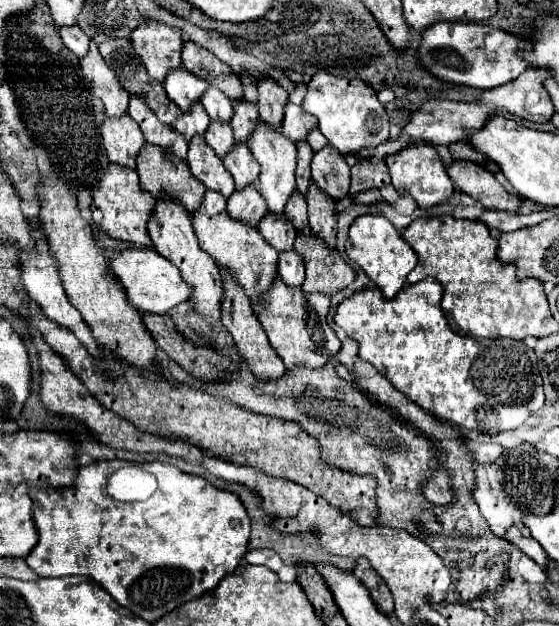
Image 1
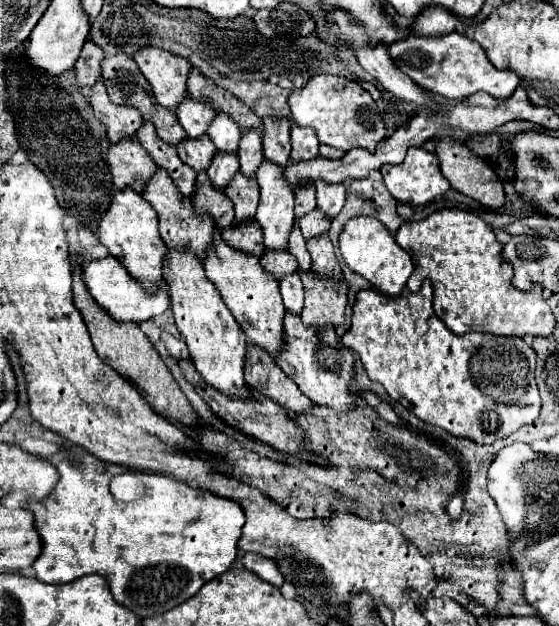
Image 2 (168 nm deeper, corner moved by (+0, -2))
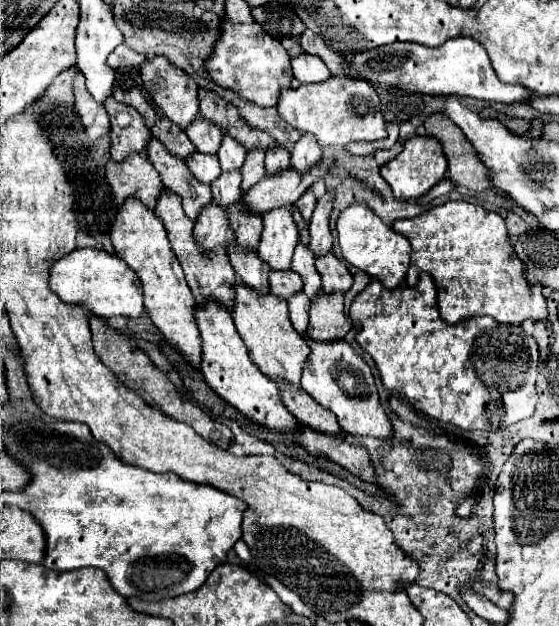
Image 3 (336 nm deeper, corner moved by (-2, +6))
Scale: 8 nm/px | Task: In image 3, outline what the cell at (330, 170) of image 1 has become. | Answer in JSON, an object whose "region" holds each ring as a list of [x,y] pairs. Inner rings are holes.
{"region":[[[326,193],[322,199],[318,199],[318,205],[314,209],[314,215],[310,219],[310,251],[314,257],[322,257],[332,249],[332,233],[328,227],[328,215],[330,215],[330,205],[332,205],[332,195]]]}

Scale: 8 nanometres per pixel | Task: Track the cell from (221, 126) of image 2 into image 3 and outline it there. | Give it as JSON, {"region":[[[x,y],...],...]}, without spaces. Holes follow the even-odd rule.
{"region":[[[224,137],[218,151],[218,159],[220,159],[222,171],[242,169],[246,159],[246,149],[242,149],[242,145],[238,145],[238,141],[234,141],[232,137]]]}

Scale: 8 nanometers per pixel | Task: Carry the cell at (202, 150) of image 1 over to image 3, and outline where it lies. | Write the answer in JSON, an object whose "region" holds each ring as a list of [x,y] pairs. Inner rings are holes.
{"region":[[[216,203],[202,209],[198,221],[194,223],[194,239],[202,245],[204,251],[228,247],[230,243],[234,243],[236,237],[230,229],[226,209],[220,209]]]}

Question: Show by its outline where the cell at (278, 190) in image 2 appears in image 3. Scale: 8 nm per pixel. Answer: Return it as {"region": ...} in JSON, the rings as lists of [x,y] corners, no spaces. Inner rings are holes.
{"region":[[[290,207],[272,209],[264,215],[264,231],[258,257],[274,271],[290,269],[294,247],[298,245],[298,229],[292,221]]]}

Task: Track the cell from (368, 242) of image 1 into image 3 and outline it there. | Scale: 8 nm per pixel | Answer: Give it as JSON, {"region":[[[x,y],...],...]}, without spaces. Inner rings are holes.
{"region":[[[362,205],[346,207],[336,221],[336,231],[342,257],[350,265],[378,279],[382,285],[386,285],[386,289],[394,289],[404,281],[406,269],[410,265],[410,243],[392,227],[384,225],[382,219],[372,213],[372,209],[366,209]]]}

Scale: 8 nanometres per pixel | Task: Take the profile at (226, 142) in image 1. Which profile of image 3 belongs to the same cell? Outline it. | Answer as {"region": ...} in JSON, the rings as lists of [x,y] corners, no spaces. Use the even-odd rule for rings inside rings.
{"region":[[[230,171],[230,173],[222,173],[218,181],[212,183],[212,195],[214,195],[214,201],[220,205],[220,207],[228,207],[232,203],[236,203],[240,197],[242,197],[242,189],[240,189],[240,173],[238,171]]]}

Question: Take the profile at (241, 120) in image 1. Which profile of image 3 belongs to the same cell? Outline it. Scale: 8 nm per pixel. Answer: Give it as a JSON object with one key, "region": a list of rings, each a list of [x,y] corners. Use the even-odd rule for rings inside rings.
{"region":[[[248,151],[244,167],[242,167],[242,191],[256,185],[266,175],[264,169],[264,153],[262,151]]]}

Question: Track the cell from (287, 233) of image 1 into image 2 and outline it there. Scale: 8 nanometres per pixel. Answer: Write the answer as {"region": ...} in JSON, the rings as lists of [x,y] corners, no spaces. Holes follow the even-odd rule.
{"region":[[[266,249],[264,251],[264,257],[260,257],[260,263],[264,265],[266,271],[270,271],[276,279],[288,275],[288,273],[294,273],[298,269],[296,265],[296,259],[284,251],[284,253],[272,253],[272,249]]]}

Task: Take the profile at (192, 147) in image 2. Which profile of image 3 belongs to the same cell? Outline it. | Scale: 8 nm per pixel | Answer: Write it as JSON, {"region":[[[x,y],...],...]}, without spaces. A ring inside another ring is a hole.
{"region":[[[194,153],[190,159],[186,159],[188,169],[192,171],[192,175],[200,181],[200,183],[214,183],[220,177],[220,163],[216,155],[206,155],[206,153]]]}

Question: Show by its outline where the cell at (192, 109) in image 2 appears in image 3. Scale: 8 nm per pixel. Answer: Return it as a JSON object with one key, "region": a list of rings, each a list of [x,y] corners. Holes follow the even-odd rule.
{"region":[[[198,117],[186,129],[186,135],[190,137],[190,141],[196,145],[196,149],[200,153],[212,153],[214,155],[218,151],[218,145],[222,143],[222,131],[212,121],[206,121],[202,117]]]}

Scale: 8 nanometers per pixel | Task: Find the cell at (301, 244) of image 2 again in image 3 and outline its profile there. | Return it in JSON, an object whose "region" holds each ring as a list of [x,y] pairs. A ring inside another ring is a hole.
{"region":[[[298,245],[294,259],[292,259],[292,269],[302,277],[304,281],[304,293],[308,299],[318,297],[322,285],[320,285],[320,273],[314,267],[314,257],[306,245]]]}

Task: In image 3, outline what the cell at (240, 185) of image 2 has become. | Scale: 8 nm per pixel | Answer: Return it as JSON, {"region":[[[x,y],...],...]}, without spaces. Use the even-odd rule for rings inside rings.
{"region":[[[240,201],[230,205],[228,209],[228,217],[230,217],[230,227],[236,235],[236,241],[240,247],[248,249],[248,251],[256,251],[258,249],[258,241],[260,241],[260,233],[262,233],[262,219],[250,213],[244,213],[244,209],[240,207]]]}

